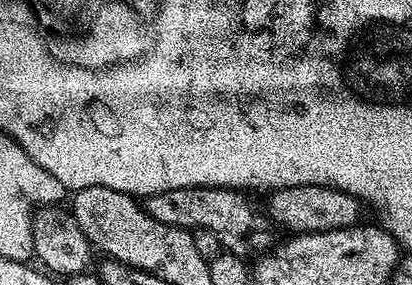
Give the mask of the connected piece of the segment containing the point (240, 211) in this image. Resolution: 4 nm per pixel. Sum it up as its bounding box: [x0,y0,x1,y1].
[145,188,275,258]

